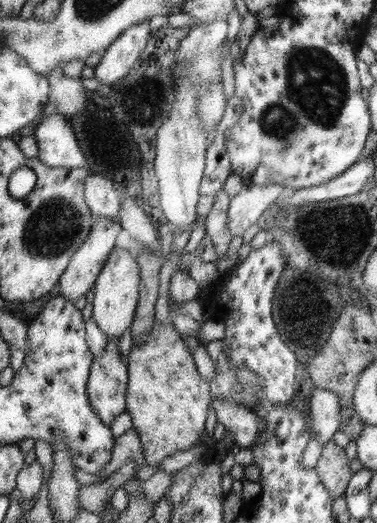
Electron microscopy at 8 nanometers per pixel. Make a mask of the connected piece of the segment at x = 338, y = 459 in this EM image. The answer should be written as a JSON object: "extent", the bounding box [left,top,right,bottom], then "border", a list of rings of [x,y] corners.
{"extent":[315,440,352,498],"border":[[[333,440],[323,444],[323,451],[315,467],[323,484],[335,498],[344,496],[352,472],[346,451]]]}

